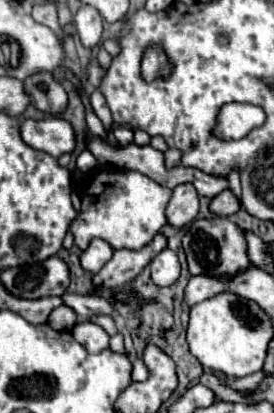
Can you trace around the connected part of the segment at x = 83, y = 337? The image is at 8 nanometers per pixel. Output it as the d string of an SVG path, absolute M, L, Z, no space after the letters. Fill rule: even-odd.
M82 321L82 323L78 323L78 325L72 329L72 335L74 335L74 339L76 339L88 353L100 353L100 351L108 349L108 341L110 341L108 333L106 333L100 325L96 325L96 323L92 323L92 321Z

